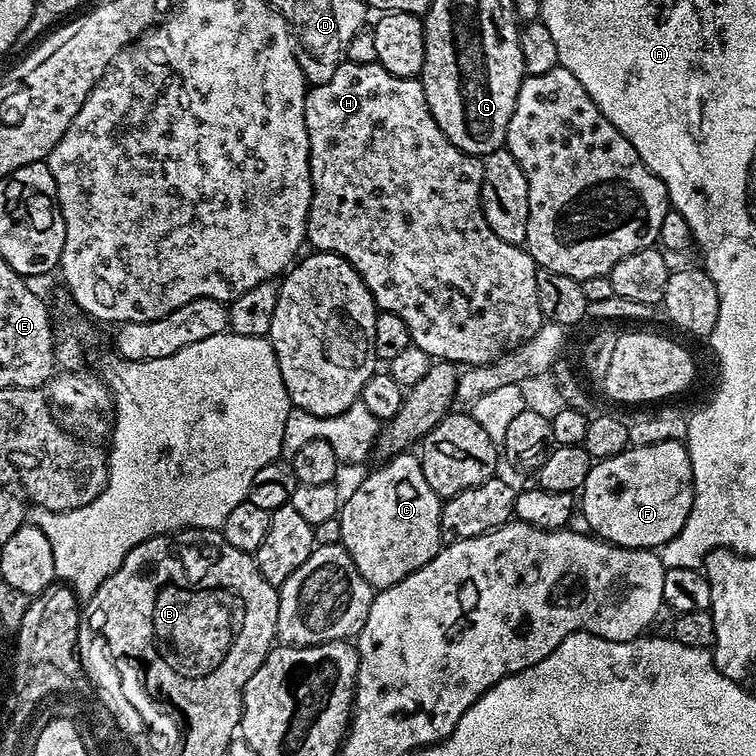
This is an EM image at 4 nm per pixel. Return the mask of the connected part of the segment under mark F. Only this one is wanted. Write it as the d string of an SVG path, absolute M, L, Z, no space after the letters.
M678 440L658 442L654 446L630 446L614 458L595 461L578 504L582 512L584 508L584 520L589 524L587 527L599 539L616 544L619 548L663 548L670 538L680 533L682 526L686 526L686 518L692 509L692 467L687 447Z

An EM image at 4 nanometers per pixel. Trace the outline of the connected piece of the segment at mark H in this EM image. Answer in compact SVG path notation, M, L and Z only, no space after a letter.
M341 62L330 79L321 84L313 84L305 91L304 117L308 131L308 157L312 179L307 243L313 244L311 247L317 252L333 252L346 262L350 262L350 266L354 266L354 270L370 290L377 309L398 314L398 318L406 322L412 344L418 346L418 350L426 350L426 354L430 354L433 361L457 366L492 364L504 353L527 342L543 326L545 319L538 306L538 278L536 277L538 265L528 253L527 247L502 242L502 238L498 238L498 234L490 230L480 201L480 187L484 173L483 159L469 156L467 152L450 143L446 134L442 134L438 122L434 122L434 114L430 114L430 106L426 106L426 94L422 90L419 79L411 76L395 76L378 63Z

